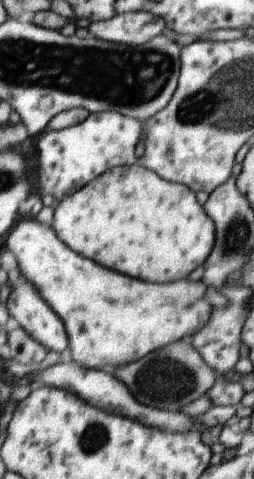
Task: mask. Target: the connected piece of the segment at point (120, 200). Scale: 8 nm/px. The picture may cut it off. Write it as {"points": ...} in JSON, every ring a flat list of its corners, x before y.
{"points":[[136,164,116,166,101,175,102,179,94,178,74,194,66,196,53,211,50,226,62,243,78,251,78,255,94,259,94,263,106,269,146,279,150,283,182,279,192,269,203,265,202,261,208,257,214,245,215,227,210,216,196,203,189,187,163,180,149,168]]}

